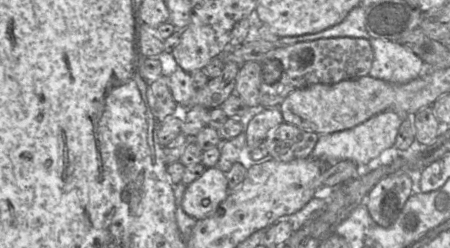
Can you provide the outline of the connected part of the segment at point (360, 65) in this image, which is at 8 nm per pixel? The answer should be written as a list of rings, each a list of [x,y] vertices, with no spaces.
[[[324,38],[278,46],[259,61],[259,106],[279,107],[290,93],[312,84],[336,84],[343,80],[367,76],[373,60],[374,50],[364,38]]]

